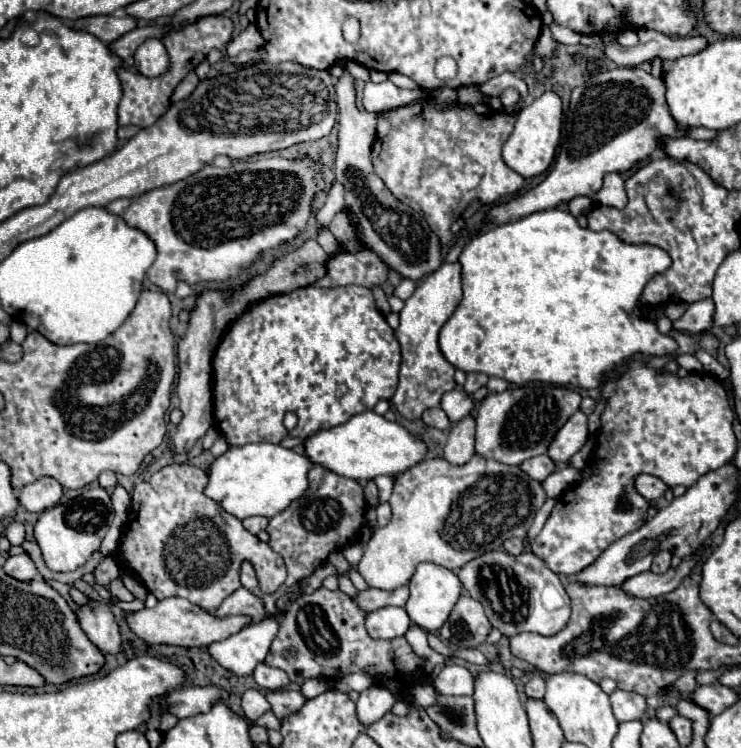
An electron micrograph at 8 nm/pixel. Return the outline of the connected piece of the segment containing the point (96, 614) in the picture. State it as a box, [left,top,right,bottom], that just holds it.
[77,602,121,654]

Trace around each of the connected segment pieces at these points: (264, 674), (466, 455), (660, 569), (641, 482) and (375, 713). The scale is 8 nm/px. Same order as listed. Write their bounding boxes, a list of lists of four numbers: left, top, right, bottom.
[[253,662,291,690],[443,416,475,466],[651,552,671,574],[635,474,669,502],[357,686,399,726]]

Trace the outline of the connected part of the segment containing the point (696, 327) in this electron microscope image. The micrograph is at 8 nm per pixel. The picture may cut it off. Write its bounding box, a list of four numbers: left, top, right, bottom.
[673,298,715,332]

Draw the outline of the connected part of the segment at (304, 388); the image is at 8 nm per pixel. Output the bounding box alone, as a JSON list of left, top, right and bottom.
[215,284,399,446]

